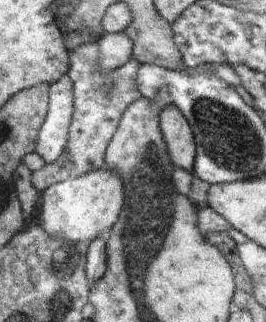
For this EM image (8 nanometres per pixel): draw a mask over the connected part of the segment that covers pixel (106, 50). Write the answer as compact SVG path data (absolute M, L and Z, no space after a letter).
M124 31L104 34L98 41L98 45L100 45L98 65L100 65L100 69L112 71L114 67L124 65L132 58L133 41Z

